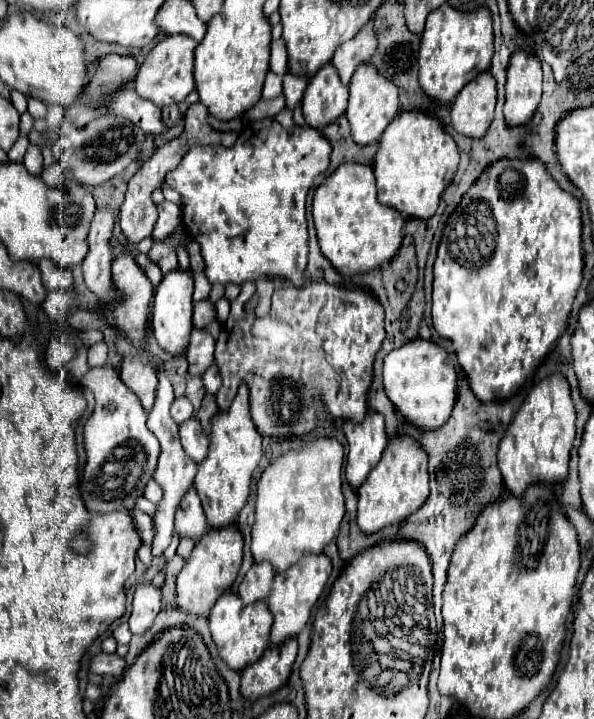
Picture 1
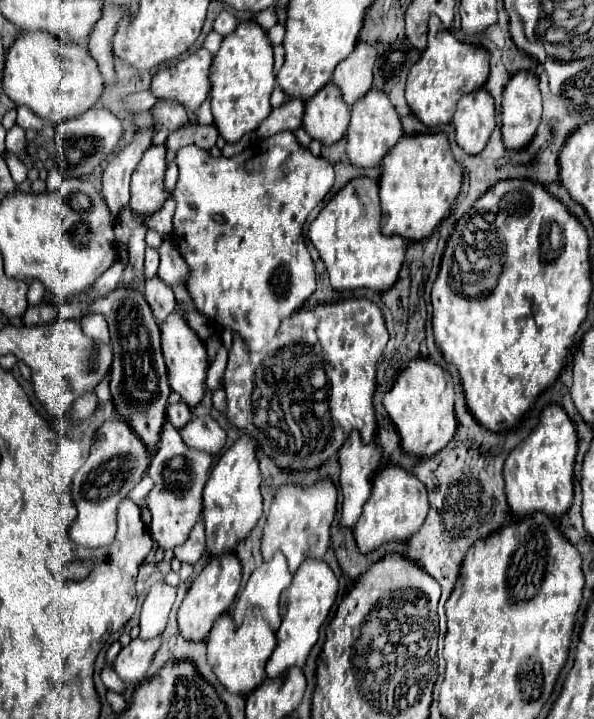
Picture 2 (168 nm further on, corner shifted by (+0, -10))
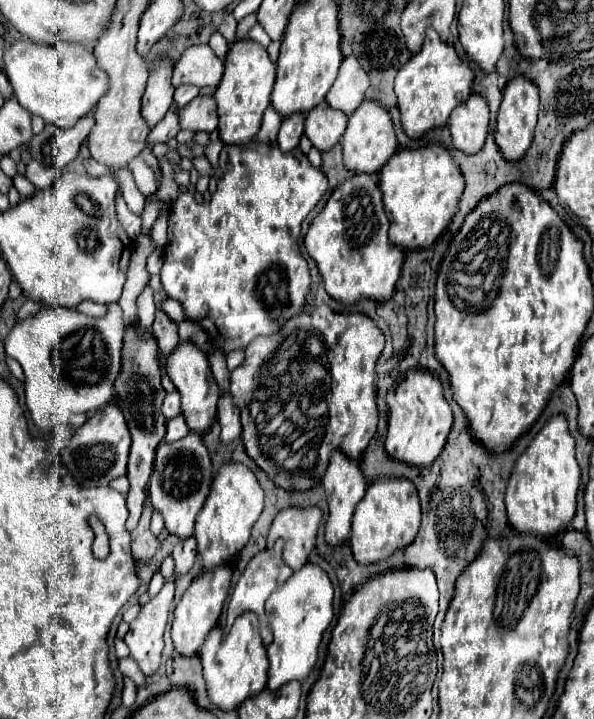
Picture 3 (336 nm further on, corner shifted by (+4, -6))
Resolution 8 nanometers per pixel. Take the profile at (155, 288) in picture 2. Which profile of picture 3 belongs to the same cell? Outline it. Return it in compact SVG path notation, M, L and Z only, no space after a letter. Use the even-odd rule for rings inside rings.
M157 310L153 332L163 354L171 354L177 348L177 324L173 324L173 320L169 320L161 310Z

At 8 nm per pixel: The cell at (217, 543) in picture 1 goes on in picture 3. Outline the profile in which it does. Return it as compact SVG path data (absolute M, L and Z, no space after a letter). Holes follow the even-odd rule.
M221 564L217 568L213 568L213 572L203 572L201 576L197 576L191 586L187 588L187 592L183 594L181 602L175 608L175 620L173 620L173 628L171 628L171 638L175 644L175 650L181 656L197 656L209 630L213 626L217 626L221 610L223 610L223 602L227 598L229 586L231 586L231 566Z

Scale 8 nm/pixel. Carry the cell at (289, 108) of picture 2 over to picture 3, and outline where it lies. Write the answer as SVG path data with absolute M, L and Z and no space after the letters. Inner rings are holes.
M297 114L297 116L289 116L281 122L279 128L279 136L277 136L277 146L283 152L289 152L293 148L299 146L299 140L303 136L303 128L305 128L305 114Z

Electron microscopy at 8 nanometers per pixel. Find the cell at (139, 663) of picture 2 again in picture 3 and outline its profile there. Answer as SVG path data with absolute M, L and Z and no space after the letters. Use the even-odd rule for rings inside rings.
M175 578L167 582L157 596L153 596L131 622L131 630L125 636L125 642L131 650L131 656L139 662L143 674L151 676L161 662L163 652L163 632L167 626L169 608L175 594Z

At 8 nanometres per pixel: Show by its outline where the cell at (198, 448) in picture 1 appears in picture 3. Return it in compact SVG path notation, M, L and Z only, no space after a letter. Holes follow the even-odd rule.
M179 414L179 416L171 418L171 420L167 420L165 442L175 442L175 440L187 436L187 434L189 434L189 428L187 428L187 424L185 424L185 420L183 420L183 414Z

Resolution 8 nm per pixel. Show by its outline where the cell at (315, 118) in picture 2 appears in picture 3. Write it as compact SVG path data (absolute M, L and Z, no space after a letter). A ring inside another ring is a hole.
M325 102L313 108L305 120L305 136L319 152L331 150L347 128L347 116L329 108Z

